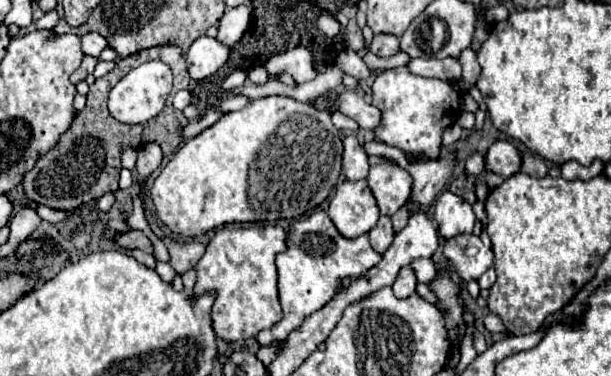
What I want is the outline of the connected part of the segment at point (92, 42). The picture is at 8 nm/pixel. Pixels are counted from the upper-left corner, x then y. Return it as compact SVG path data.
M87 33L81 37L83 39L83 53L99 57L101 51L107 47L107 39L101 37L99 33Z

